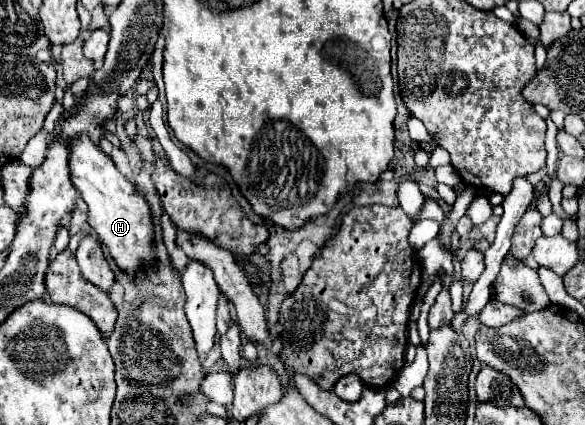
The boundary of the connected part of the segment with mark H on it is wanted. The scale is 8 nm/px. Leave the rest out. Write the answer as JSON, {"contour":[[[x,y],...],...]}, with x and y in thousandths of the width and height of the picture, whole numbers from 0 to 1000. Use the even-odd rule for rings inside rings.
{"contour":[[[149,320],[121,329],[121,428],[138,452],[138,466],[152,485],[152,532],[166,546],[169,565],[186,584],[193,612],[217,645],[231,645],[248,621],[262,621],[262,527],[251,471],[193,386],[193,376]]]}

